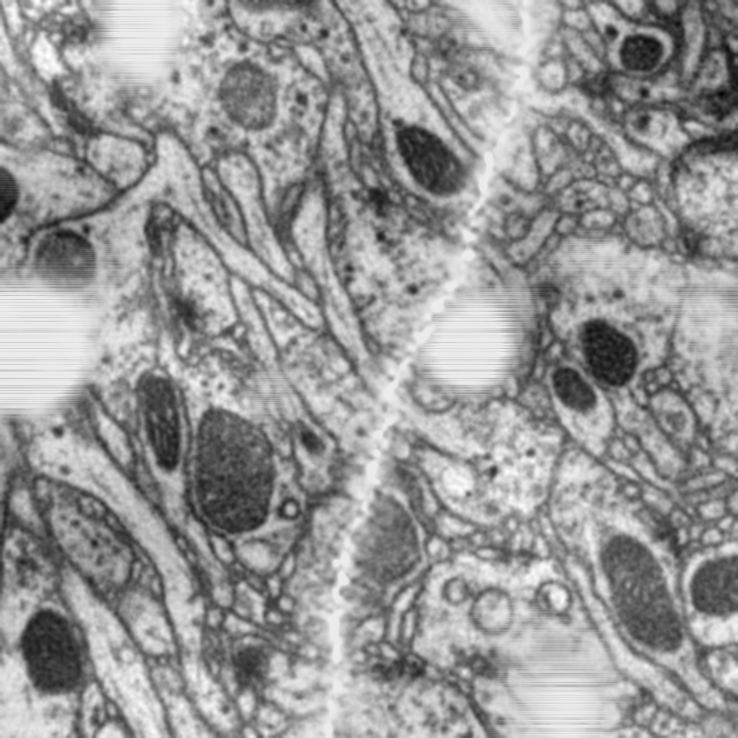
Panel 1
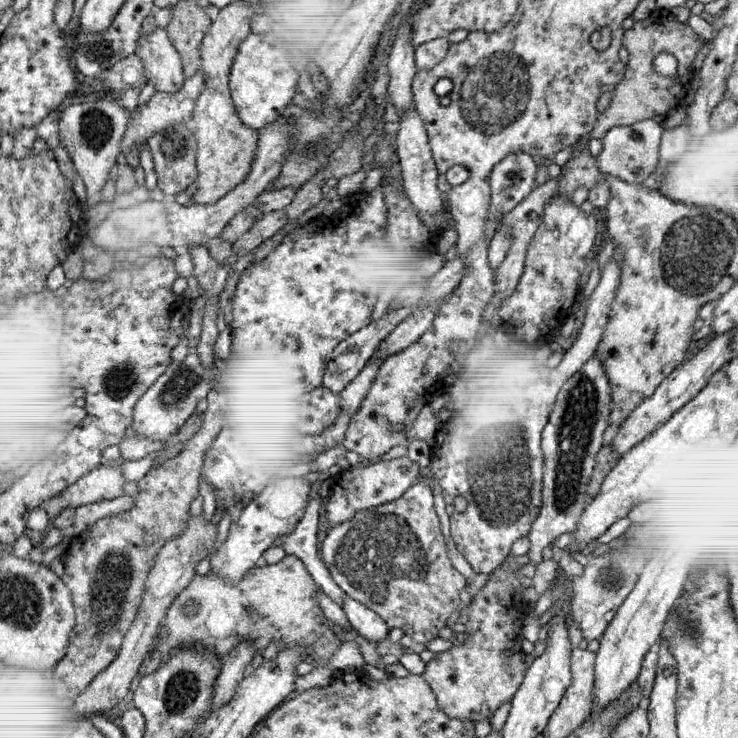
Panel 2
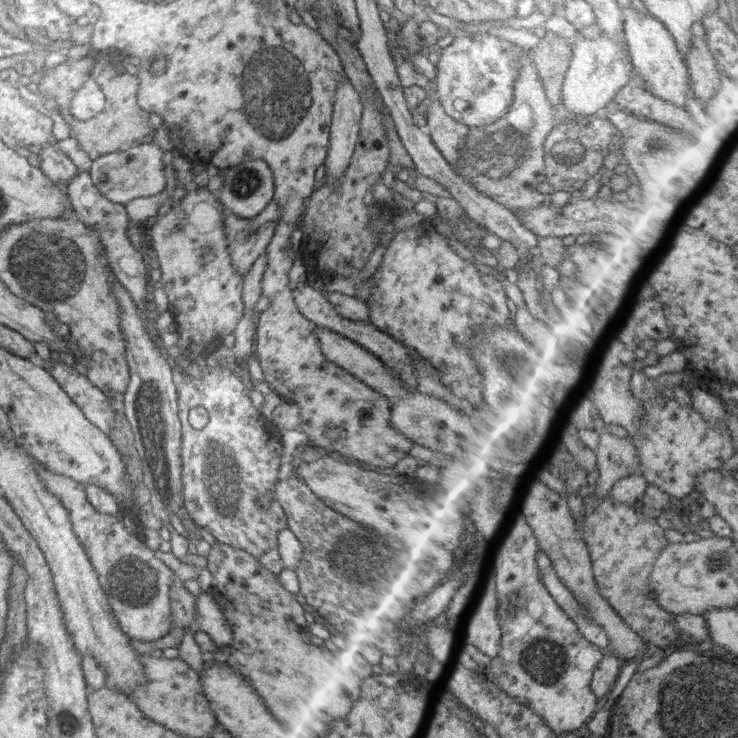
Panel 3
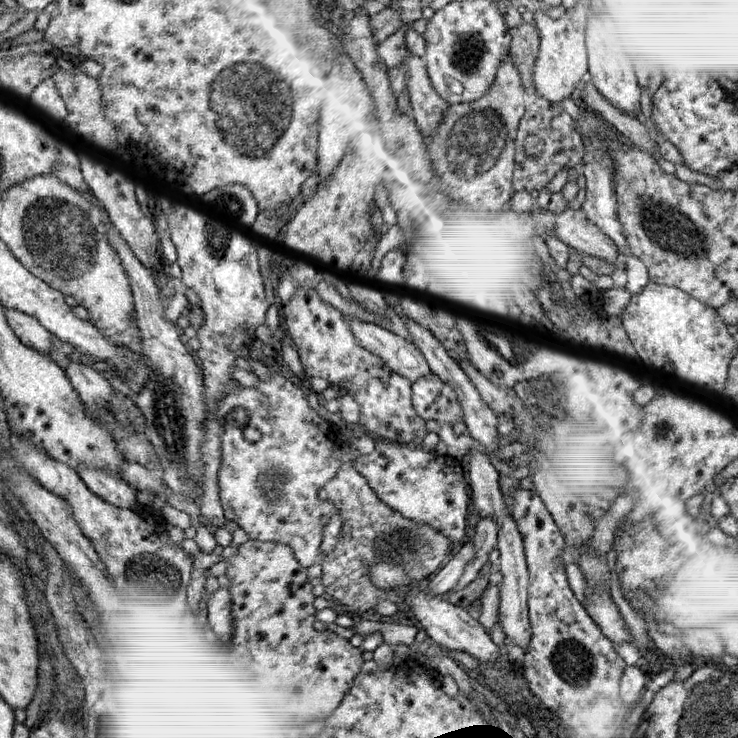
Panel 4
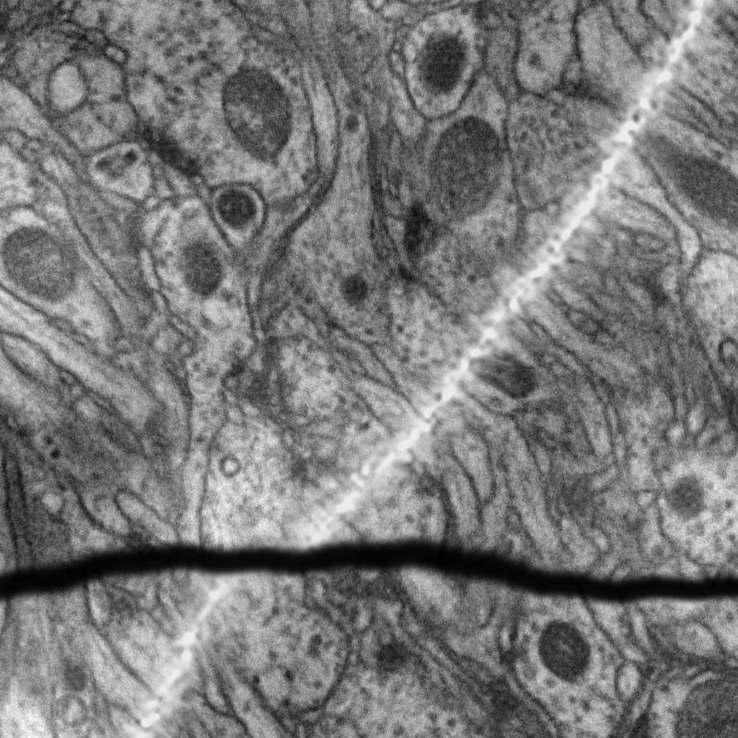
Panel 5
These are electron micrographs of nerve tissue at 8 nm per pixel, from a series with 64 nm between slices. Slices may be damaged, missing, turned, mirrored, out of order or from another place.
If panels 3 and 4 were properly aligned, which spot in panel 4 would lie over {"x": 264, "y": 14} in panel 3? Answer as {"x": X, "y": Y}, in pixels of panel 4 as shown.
{"x": 239, "y": 23}

